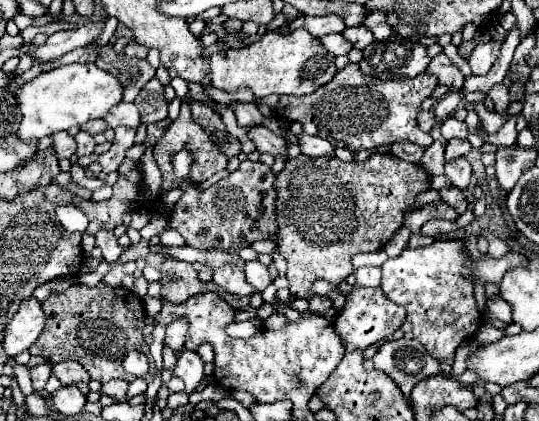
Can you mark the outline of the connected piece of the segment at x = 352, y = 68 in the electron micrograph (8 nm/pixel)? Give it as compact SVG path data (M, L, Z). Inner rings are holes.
M349 64L337 72L331 82L309 96L281 96L275 114L287 122L315 122L335 140L345 142L349 150L375 148L401 140L409 140L425 148L433 142L433 138L417 126L417 114L421 112L421 102L433 94L435 86L437 80L429 74L403 80L377 80L363 76L357 64Z

